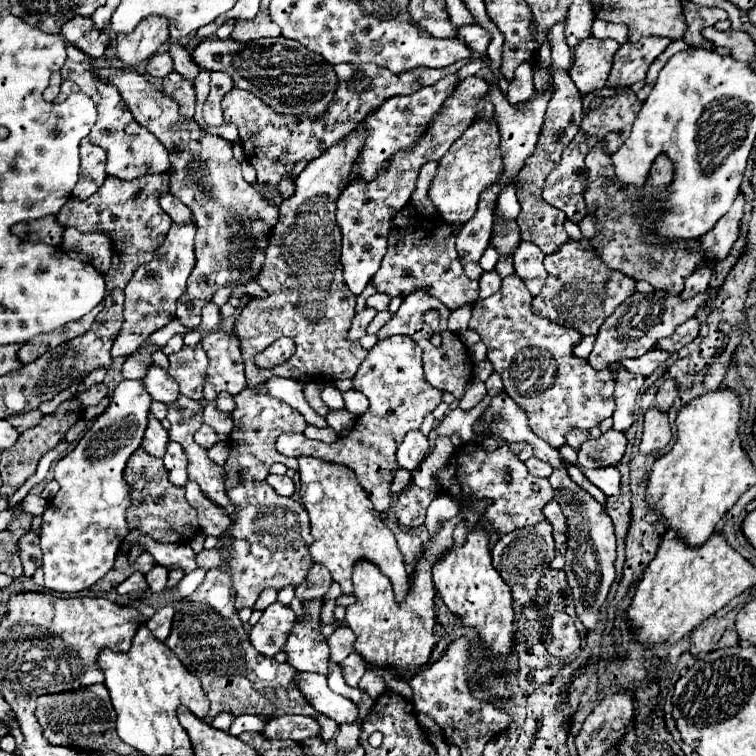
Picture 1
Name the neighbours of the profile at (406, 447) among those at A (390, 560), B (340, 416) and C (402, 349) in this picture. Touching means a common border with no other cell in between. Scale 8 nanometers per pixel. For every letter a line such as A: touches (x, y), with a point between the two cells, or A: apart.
A: apart
B: apart
C: touches (399, 444)

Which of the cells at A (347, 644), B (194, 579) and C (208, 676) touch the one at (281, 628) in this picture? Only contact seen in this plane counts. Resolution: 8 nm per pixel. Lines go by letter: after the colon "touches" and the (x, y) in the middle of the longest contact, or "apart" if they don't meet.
A: apart
B: apart
C: touches (257, 650)

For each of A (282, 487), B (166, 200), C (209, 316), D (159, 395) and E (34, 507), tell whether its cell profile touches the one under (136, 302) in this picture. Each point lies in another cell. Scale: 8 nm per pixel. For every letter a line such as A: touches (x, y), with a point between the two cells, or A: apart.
A: apart
B: touches (182, 222)
C: apart
D: apart
E: apart

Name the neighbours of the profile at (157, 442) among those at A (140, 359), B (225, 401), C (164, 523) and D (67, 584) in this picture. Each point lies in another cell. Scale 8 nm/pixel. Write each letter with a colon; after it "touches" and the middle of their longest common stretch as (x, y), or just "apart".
A: apart
B: apart
C: touches (150, 453)
D: touches (145, 429)

